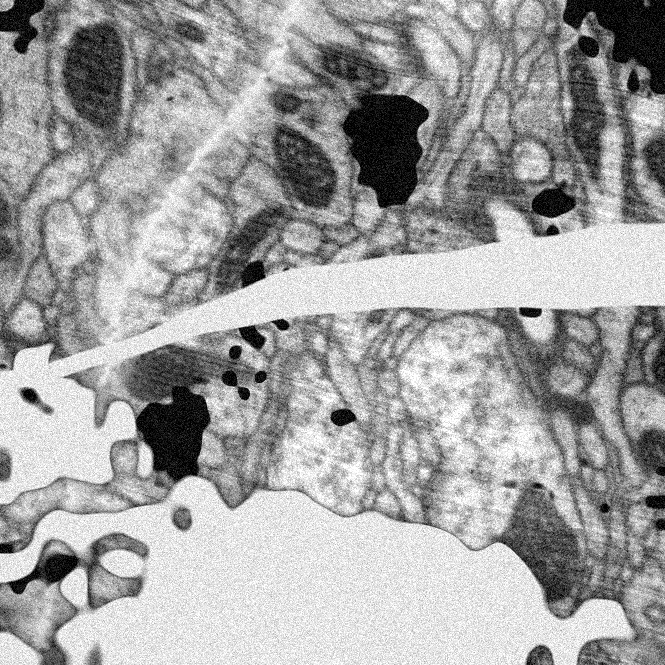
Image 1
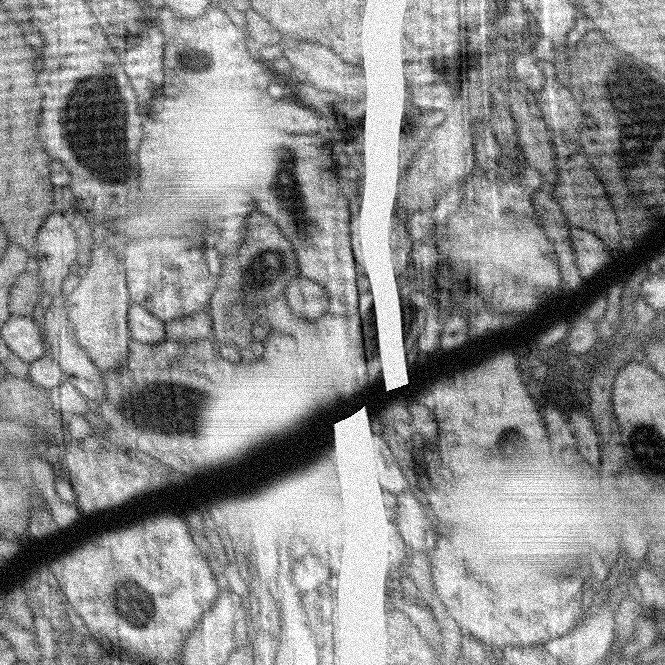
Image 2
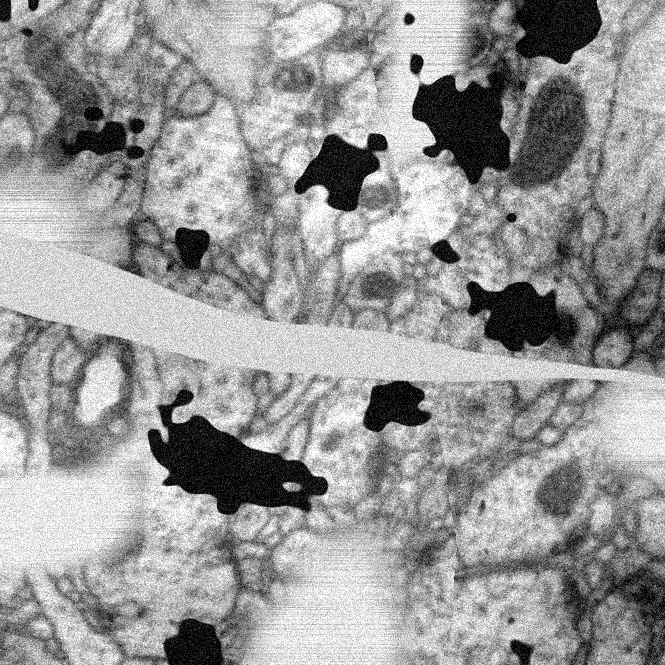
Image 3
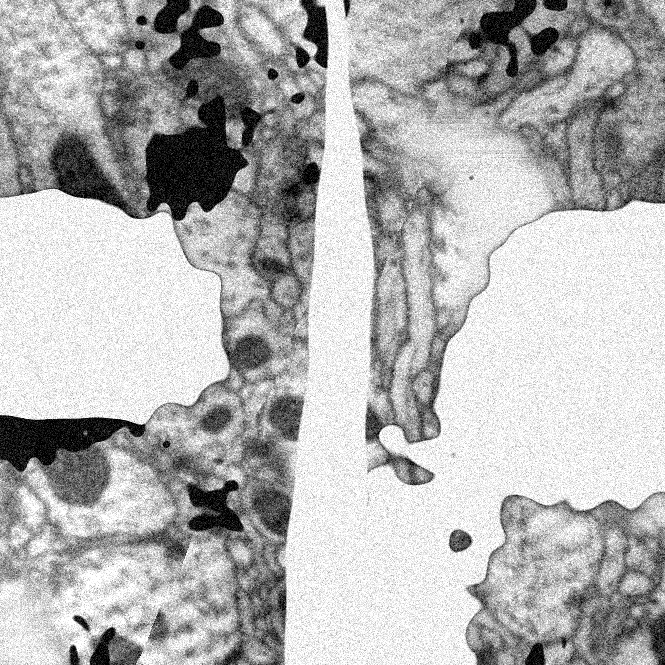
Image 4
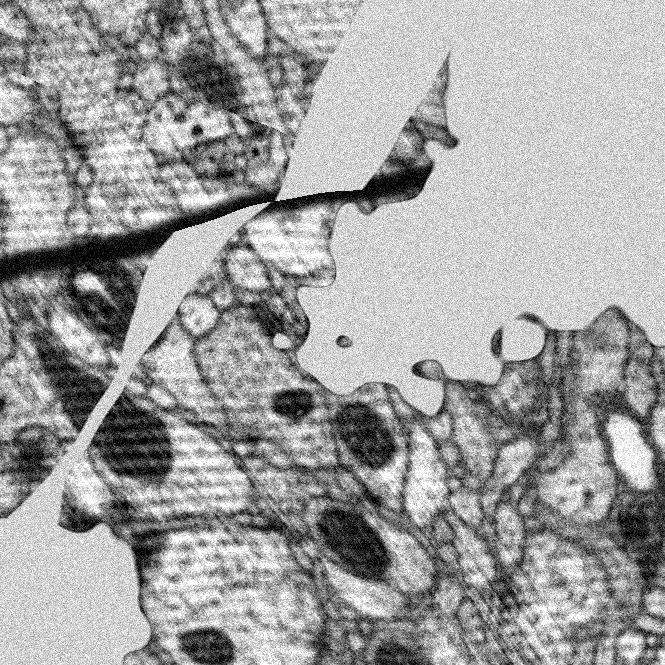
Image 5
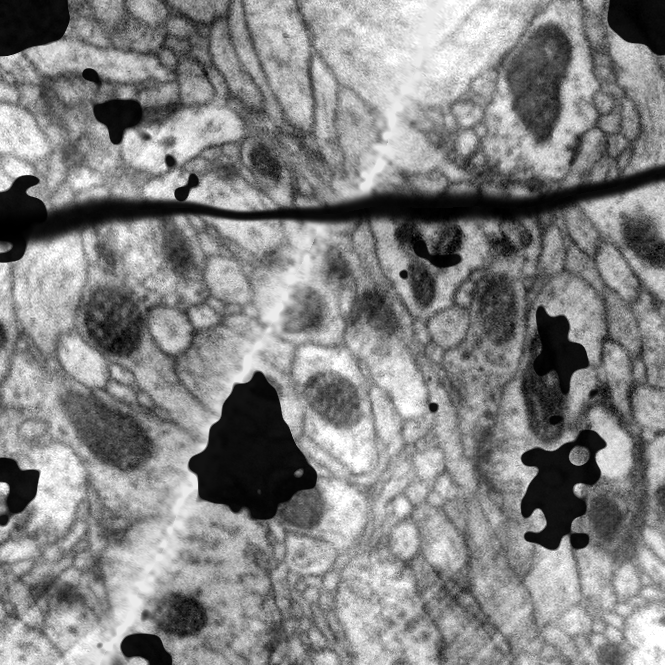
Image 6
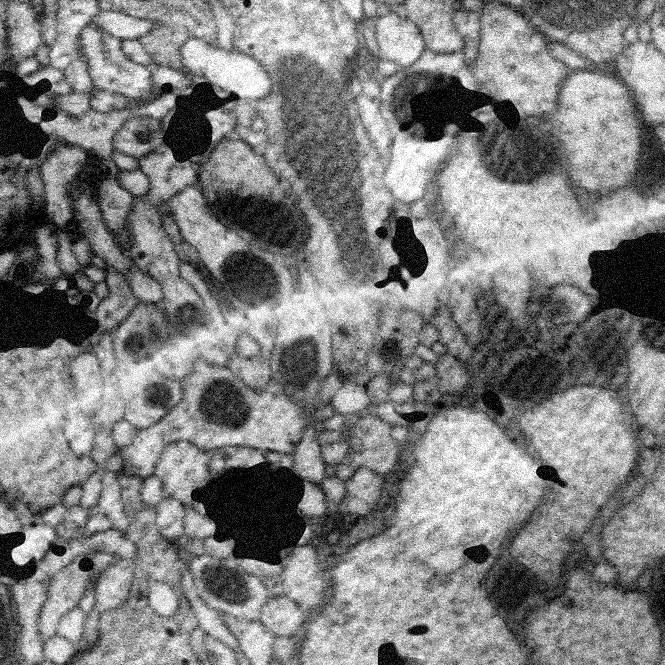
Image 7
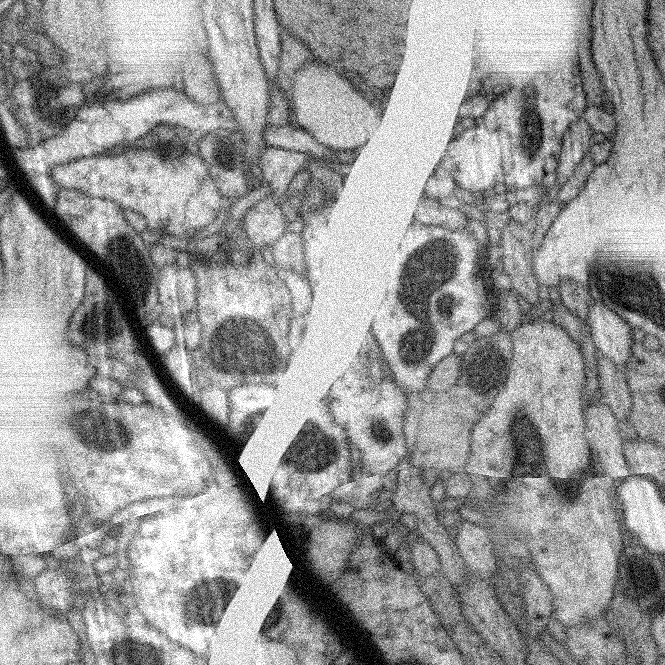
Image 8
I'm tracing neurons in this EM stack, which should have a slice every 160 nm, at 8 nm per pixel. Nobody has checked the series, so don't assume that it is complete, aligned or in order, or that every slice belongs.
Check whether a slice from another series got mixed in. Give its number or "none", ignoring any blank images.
7

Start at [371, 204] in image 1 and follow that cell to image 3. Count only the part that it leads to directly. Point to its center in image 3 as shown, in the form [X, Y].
[294, 166]

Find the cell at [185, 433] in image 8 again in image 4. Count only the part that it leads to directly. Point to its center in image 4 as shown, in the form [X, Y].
[92, 490]

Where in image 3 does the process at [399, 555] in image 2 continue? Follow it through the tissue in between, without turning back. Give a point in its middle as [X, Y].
[302, 555]

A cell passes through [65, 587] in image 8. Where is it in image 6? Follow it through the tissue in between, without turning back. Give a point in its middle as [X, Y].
[20, 594]

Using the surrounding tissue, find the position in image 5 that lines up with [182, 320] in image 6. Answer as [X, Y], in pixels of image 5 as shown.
[209, 313]

